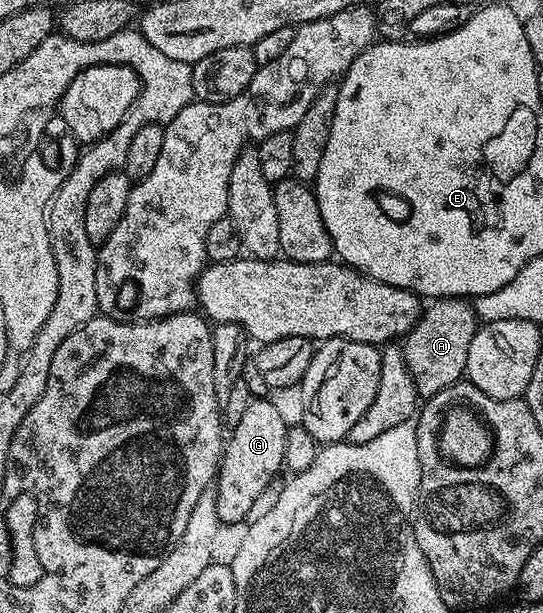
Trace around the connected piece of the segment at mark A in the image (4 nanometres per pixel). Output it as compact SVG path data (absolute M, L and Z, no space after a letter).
M435 298L422 309L417 323L402 341L403 357L421 398L441 394L449 386L460 383L467 371L469 342L477 327L474 307L463 298Z

